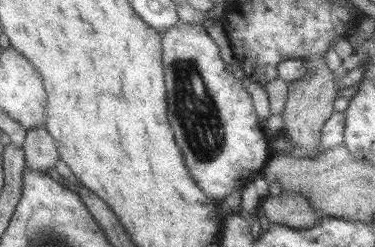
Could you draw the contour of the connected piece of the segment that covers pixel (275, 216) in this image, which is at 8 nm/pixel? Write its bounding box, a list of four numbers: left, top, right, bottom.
[259,194,321,229]

